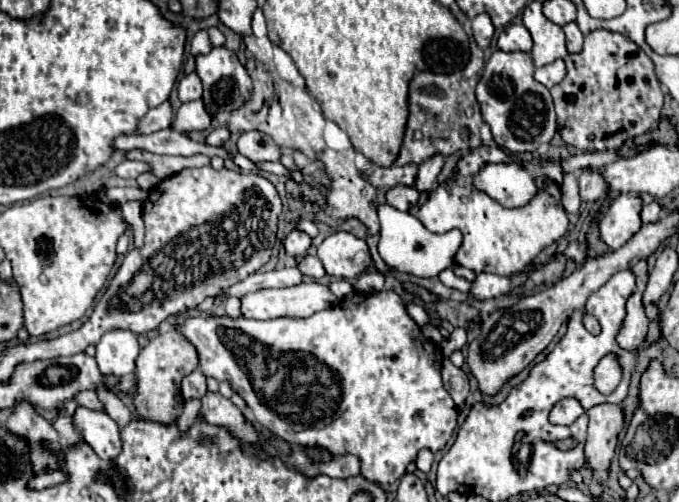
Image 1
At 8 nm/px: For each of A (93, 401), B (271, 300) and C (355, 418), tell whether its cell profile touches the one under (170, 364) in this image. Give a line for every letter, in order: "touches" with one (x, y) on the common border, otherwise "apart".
A: apart
B: apart
C: touches (189, 341)

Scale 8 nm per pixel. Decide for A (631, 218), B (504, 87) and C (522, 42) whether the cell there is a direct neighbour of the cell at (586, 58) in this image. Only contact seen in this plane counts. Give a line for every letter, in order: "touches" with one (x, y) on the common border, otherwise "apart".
A: apart
B: touches (554, 109)
C: apart

